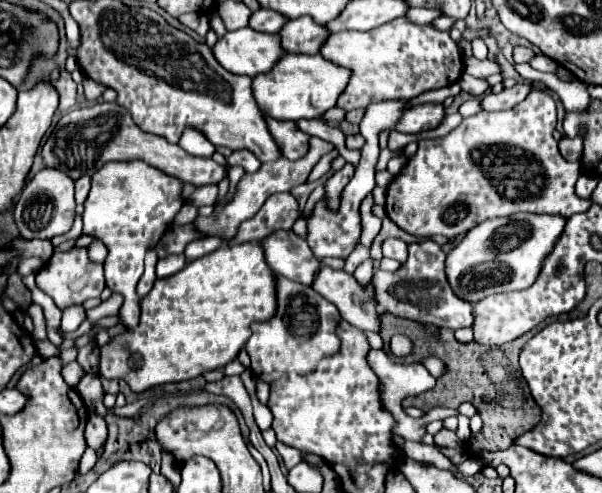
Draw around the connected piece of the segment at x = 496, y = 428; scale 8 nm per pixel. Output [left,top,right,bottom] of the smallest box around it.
[377,312,541,450]

